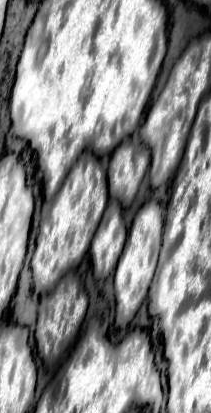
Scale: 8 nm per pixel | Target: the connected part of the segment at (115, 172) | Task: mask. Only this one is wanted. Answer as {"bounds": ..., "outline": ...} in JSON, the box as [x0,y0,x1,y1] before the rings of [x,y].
{"bounds":[109,139,149,207],"outline":[[[125,139],[125,143],[121,143],[121,147],[115,147],[109,157],[109,197],[117,199],[123,207],[129,207],[139,191],[147,169],[149,155],[141,151],[141,143],[131,143],[131,139]]]}

